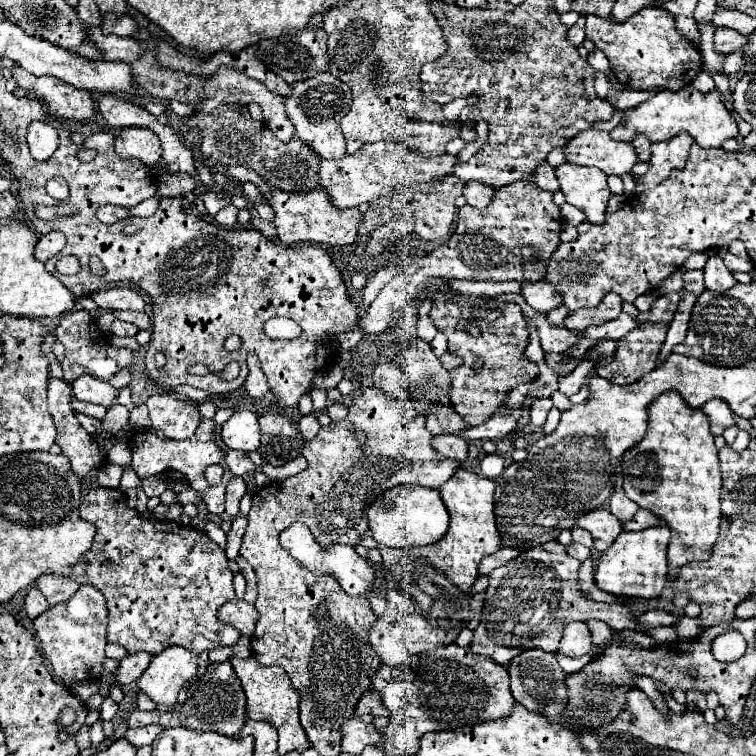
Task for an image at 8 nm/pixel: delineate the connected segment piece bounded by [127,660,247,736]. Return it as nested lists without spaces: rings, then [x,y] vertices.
[[[215,662],[209,664],[207,670],[197,676],[195,686],[191,684],[187,692],[185,704],[175,704],[169,710],[159,710],[155,708],[153,712],[141,712],[135,710],[129,720],[127,728],[139,728],[143,724],[161,724],[163,728],[173,728],[173,726],[183,726],[183,728],[193,728],[201,732],[217,732],[223,736],[235,736],[243,728],[247,720],[247,700],[241,688],[241,682],[231,666],[231,662]]]

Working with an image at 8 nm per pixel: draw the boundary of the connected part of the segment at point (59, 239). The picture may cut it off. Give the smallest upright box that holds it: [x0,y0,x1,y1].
[35,232,67,262]

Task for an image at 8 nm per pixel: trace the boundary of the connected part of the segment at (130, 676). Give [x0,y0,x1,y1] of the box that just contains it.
[115,652,151,684]

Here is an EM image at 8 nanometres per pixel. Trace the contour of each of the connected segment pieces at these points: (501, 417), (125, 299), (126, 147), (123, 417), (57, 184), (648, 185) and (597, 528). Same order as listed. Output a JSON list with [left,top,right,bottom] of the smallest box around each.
[[459,382,535,440],[91,286,145,310],[115,128,161,164],[102,404,129,434],[46,177,69,199],[635,134,693,189],[577,510,623,552]]

